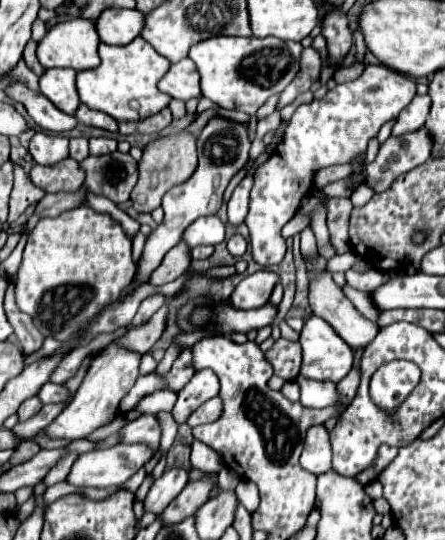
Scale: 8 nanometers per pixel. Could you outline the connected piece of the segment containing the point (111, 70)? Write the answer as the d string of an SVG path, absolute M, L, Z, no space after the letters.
M136 37L124 47L100 43L98 55L102 63L96 69L80 71L76 77L80 101L86 103L90 109L108 113L116 121L136 121L168 107L172 97L162 93L156 85L170 69L170 61L166 61L146 39Z

